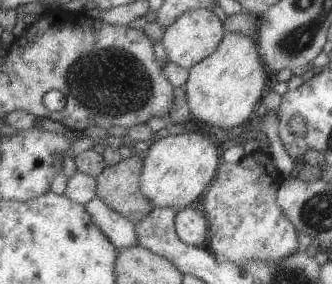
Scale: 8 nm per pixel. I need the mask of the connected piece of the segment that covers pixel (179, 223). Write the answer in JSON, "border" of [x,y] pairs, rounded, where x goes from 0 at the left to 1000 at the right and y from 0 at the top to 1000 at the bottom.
{"border":[[[542,736],[527,768],[527,810],[548,852],[584,866],[614,866],[627,838],[630,782],[596,739]]]}

